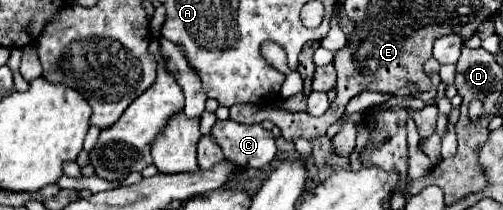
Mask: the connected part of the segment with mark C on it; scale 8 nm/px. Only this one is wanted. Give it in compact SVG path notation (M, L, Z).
M226 119L216 121L210 135L222 147L224 157L242 169L262 168L277 152L272 132L262 129L262 125L240 125Z

